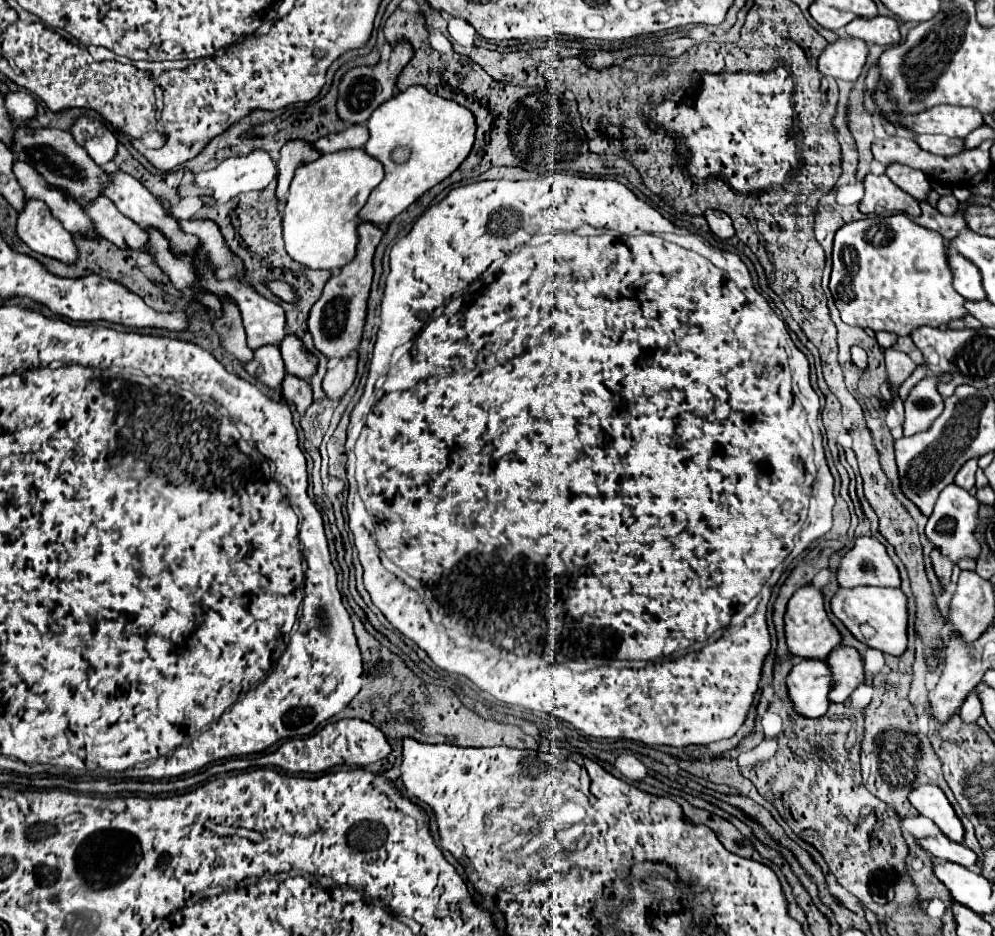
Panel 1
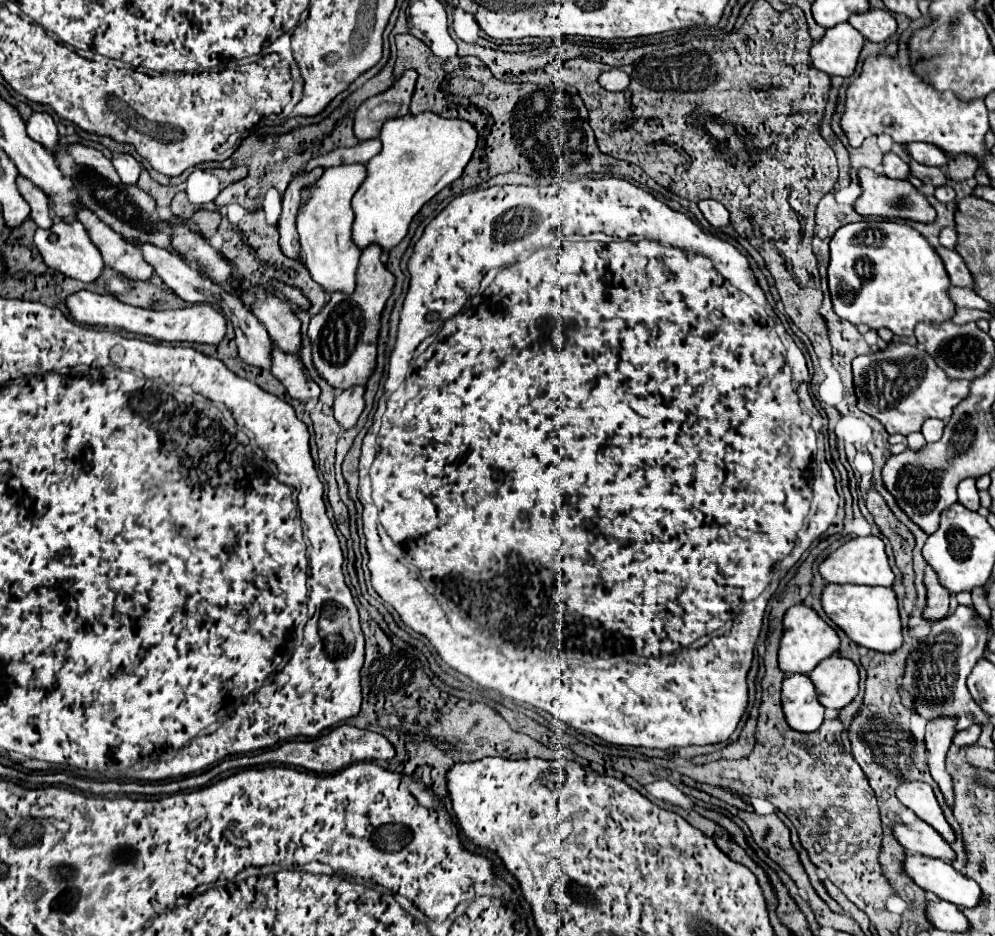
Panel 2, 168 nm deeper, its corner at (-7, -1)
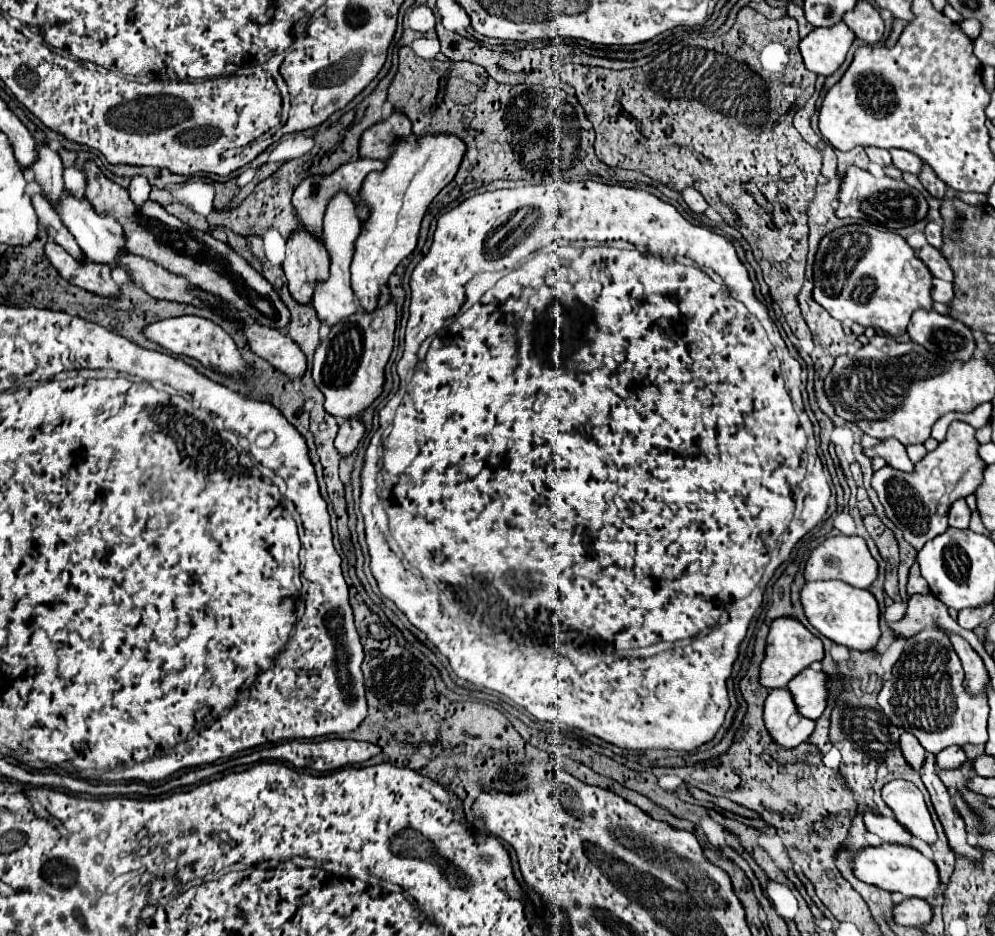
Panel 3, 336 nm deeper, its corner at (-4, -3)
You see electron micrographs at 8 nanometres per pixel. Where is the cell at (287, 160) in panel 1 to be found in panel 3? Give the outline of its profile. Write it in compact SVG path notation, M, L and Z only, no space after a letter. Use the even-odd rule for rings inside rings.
M301 224L287 238L283 270L287 276L289 292L297 302L303 304L311 302L313 282L325 280L329 276L329 254L323 242Z

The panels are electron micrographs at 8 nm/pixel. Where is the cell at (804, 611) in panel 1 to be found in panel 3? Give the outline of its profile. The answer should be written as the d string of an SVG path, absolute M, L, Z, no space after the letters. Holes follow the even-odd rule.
M777 618L773 620L767 636L765 660L761 662L761 684L767 688L783 688L791 678L819 660L823 660L823 642L811 634L797 618Z

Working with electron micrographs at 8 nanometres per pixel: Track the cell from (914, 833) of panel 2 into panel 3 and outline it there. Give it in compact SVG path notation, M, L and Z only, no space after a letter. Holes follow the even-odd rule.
M867 812L863 820L865 820L867 830L877 834L883 842L901 842L903 846L911 846L913 840L915 840L909 834L909 830L905 830L905 826L901 826L895 818L887 818L887 816L881 816L881 814Z

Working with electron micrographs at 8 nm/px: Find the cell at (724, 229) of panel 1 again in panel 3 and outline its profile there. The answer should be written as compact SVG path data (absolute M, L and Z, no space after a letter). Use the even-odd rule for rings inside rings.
M685 188L685 190L681 192L681 196L683 196L683 200L687 202L687 206L689 206L693 212L697 212L697 214L703 214L703 212L709 208L709 204L705 202L705 198L701 198L701 194L699 194L697 190L693 190L693 188Z

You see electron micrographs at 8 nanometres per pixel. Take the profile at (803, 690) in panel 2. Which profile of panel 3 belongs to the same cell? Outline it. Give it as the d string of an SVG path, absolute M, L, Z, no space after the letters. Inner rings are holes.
M789 688L771 690L765 700L765 726L773 740L783 748L793 748L805 742L815 730L815 720L797 714L797 706Z

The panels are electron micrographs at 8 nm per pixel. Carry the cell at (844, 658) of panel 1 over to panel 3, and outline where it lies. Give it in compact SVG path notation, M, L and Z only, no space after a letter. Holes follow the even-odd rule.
M805 668L787 684L787 688L793 694L797 710L807 718L817 720L829 702L827 684L829 684L829 676L823 670Z

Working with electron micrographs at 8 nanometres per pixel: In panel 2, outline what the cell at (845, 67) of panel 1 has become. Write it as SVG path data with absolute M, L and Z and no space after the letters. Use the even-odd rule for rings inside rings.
M848 22L828 28L826 34L816 40L810 48L810 60L814 68L826 72L828 76L852 76L858 64L864 38Z

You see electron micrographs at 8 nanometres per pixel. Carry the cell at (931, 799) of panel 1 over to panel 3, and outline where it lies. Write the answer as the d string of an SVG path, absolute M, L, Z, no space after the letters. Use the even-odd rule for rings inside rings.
M893 780L883 786L881 792L885 804L895 812L895 818L917 838L933 844L937 840L937 830L933 826L931 814L923 800L921 790L913 782Z

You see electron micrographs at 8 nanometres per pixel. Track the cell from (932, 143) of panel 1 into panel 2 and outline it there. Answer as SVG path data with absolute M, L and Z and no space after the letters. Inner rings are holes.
M912 142L912 144L906 146L906 150L918 164L924 164L924 166L944 166L944 164L948 164L948 156L936 146L930 146L930 144L924 144L924 142Z

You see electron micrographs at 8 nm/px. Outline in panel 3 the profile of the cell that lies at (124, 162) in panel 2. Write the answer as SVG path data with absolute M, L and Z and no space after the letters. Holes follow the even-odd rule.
M133 176L129 182L129 196L133 198L133 202L137 202L137 206L141 206L141 202L145 202L149 198L149 180L145 176Z

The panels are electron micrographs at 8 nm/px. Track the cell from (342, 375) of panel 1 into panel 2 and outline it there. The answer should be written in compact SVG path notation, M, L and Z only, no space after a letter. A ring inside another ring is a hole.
M348 388L340 392L334 400L334 416L344 430L356 426L364 410L364 388Z

